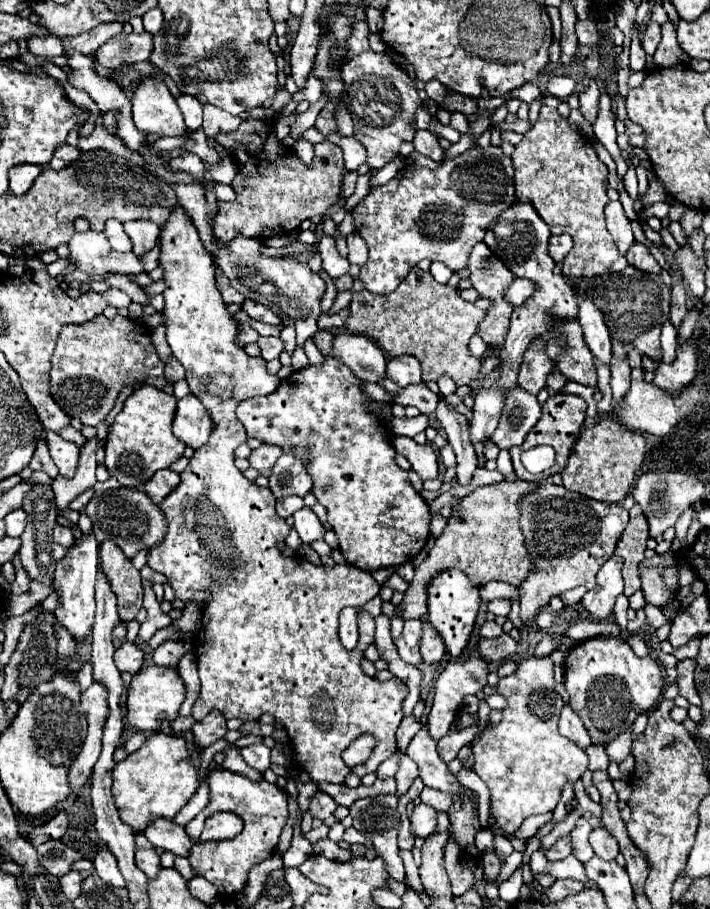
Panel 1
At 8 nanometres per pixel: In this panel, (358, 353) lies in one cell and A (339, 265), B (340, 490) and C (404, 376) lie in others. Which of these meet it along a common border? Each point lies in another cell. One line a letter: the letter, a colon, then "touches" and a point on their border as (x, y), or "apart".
A: apart
B: touches (342, 362)
C: touches (386, 368)

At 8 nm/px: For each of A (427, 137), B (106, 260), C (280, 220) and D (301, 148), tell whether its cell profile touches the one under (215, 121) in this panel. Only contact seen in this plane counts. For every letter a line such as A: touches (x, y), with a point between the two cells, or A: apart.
A: apart
B: apart
C: touches (229, 132)
D: apart

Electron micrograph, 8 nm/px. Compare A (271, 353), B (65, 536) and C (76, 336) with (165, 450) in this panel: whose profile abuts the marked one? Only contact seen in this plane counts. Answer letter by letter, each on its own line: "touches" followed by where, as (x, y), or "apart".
A: apart
B: apart
C: touches (152, 386)

